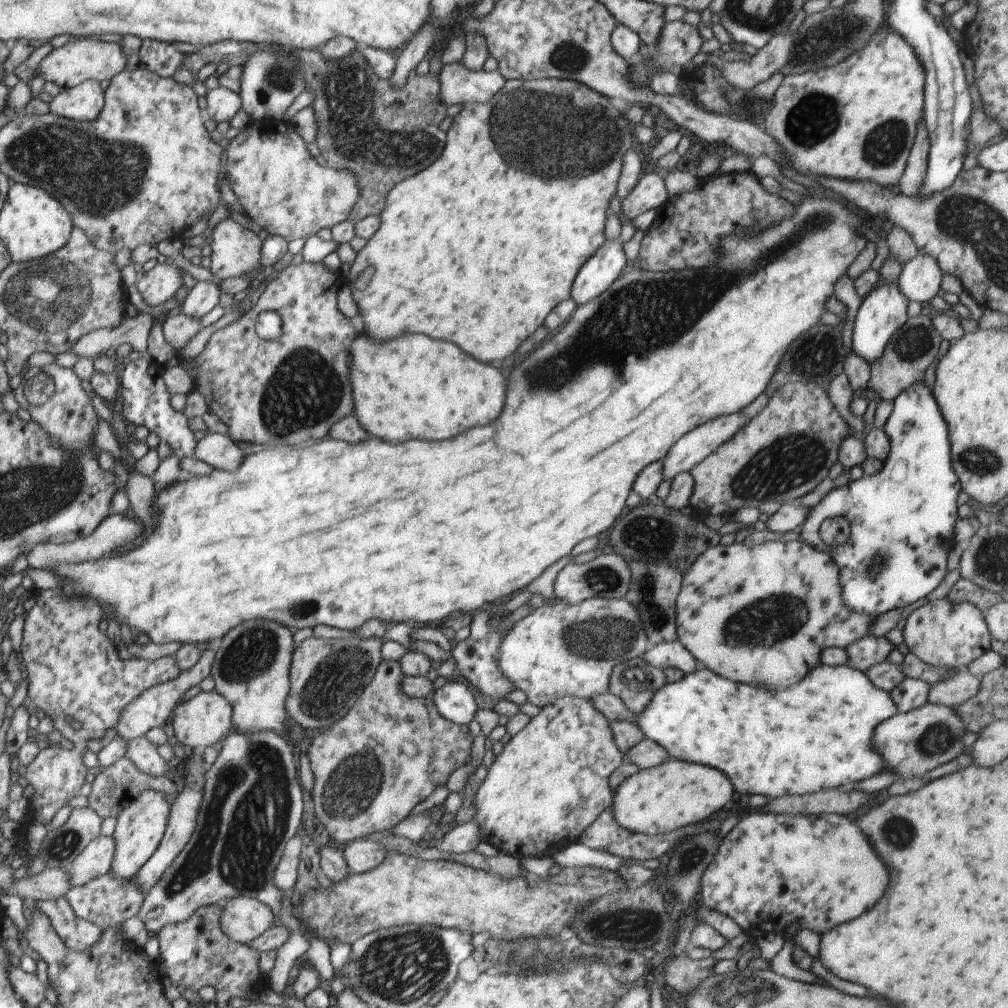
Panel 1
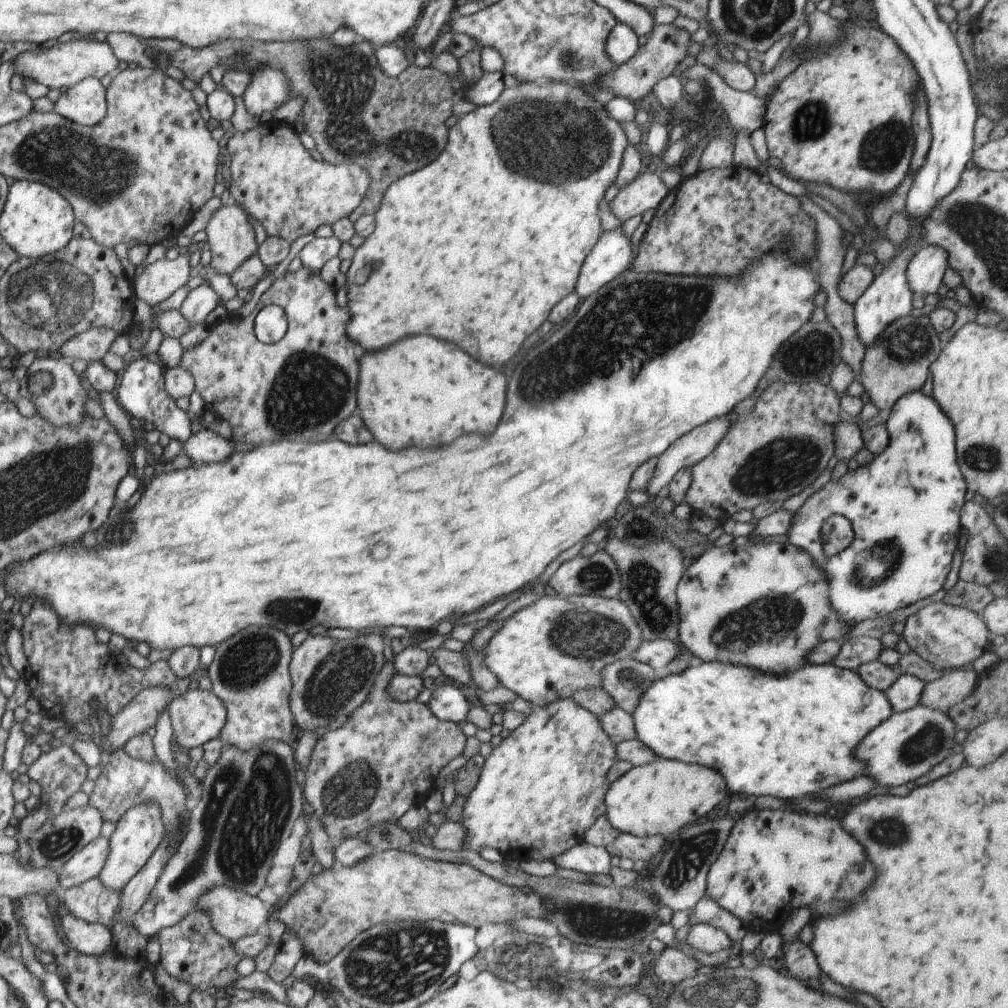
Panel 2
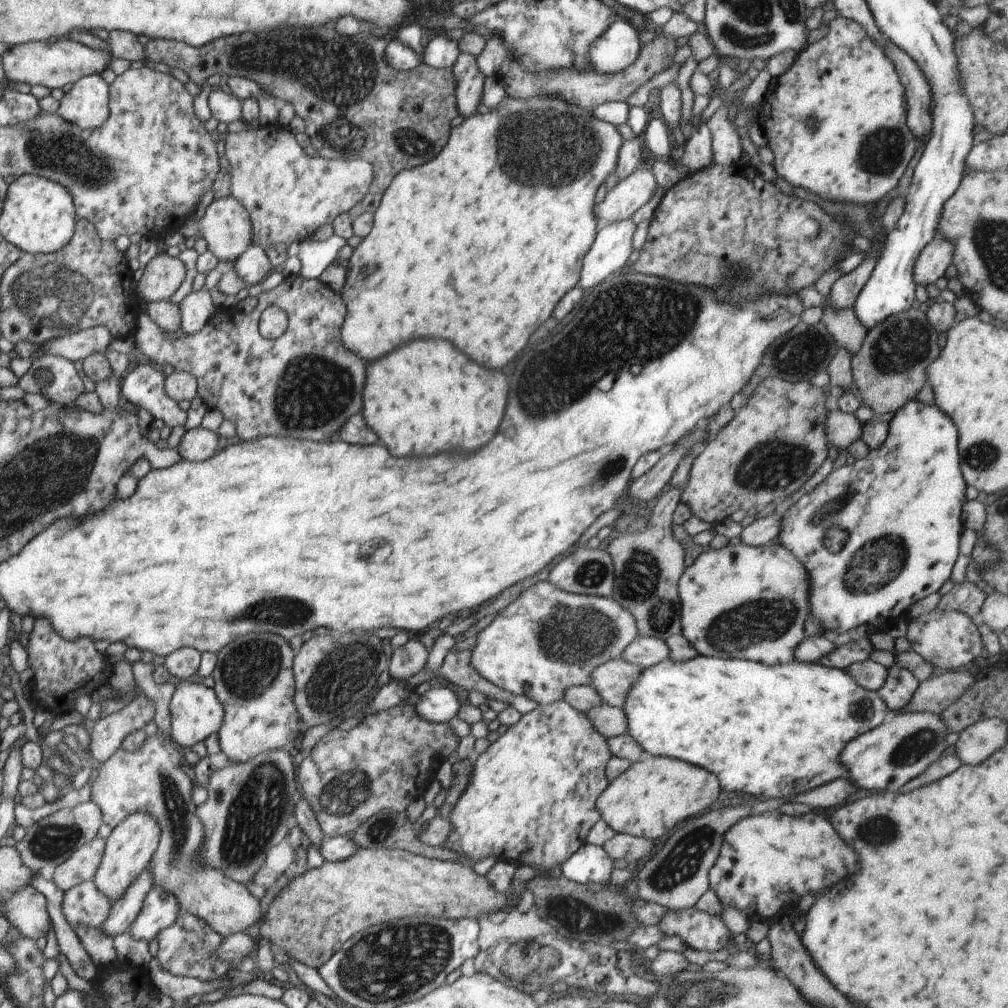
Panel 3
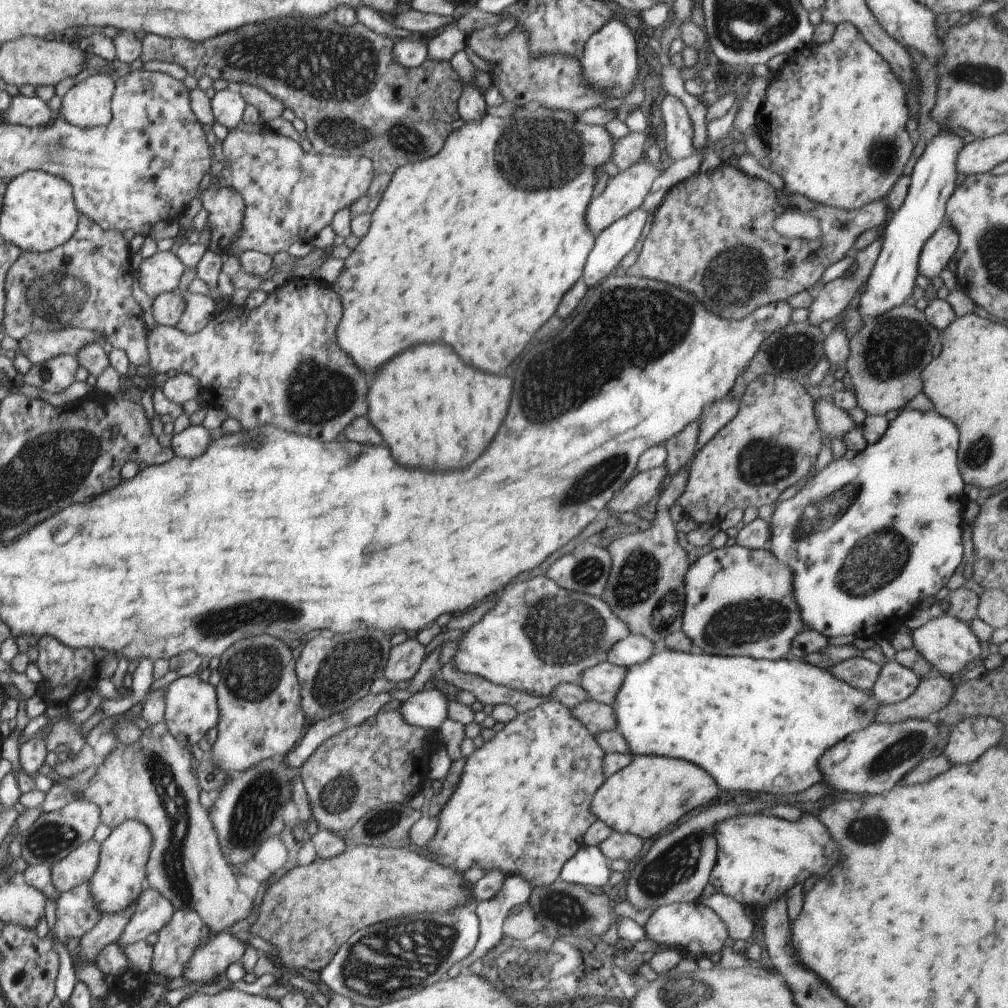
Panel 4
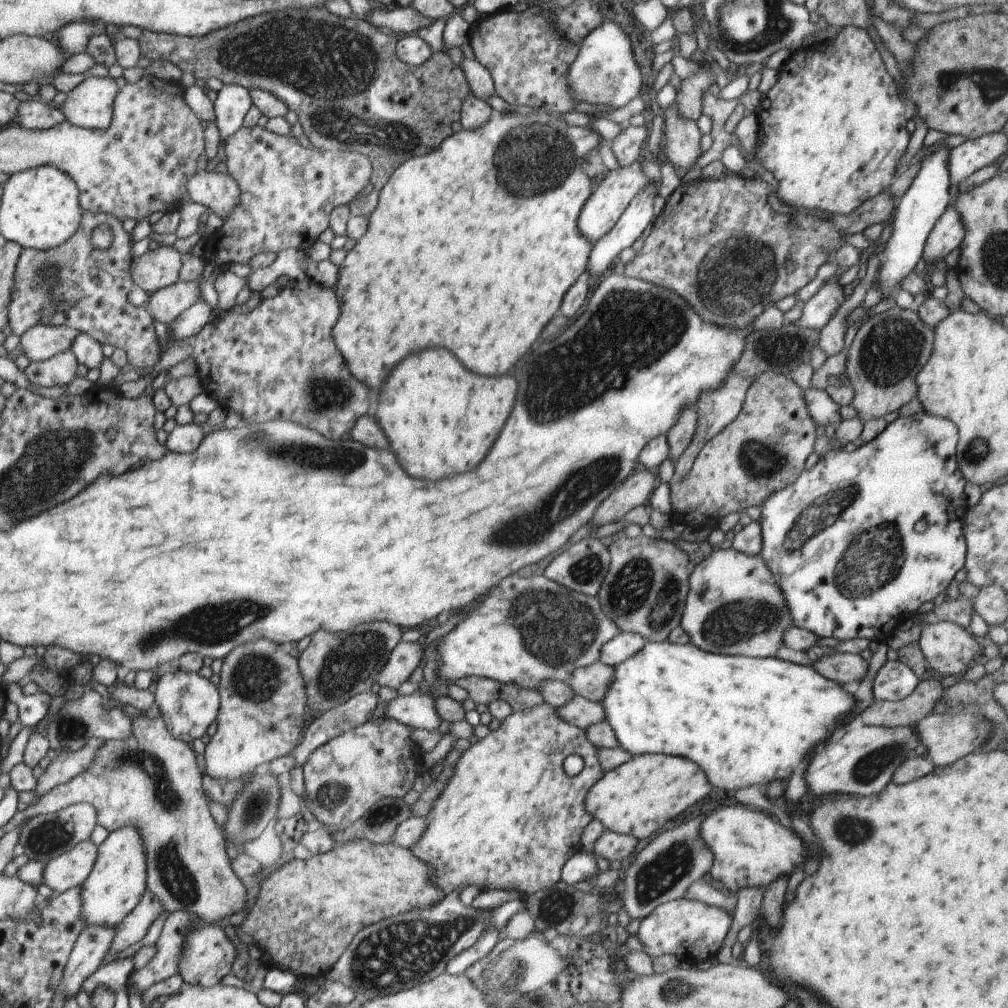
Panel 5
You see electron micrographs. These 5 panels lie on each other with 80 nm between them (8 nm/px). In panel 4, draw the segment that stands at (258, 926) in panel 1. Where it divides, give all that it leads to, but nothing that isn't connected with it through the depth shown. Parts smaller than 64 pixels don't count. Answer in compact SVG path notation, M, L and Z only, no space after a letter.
M156 723L144 730L141 737L131 745L120 742L97 768L96 775L83 790L83 799L99 806L101 823L111 829L120 826L128 819L142 821L153 832L152 854L148 862L147 887L157 890L167 898L174 908L194 911L215 933L228 931L238 920L244 920L255 912L257 903L252 897L238 888L238 875L228 868L228 860L222 852L218 832L214 828L212 818L198 802L200 787L192 774L192 756L182 746L180 740L169 731L166 723Z

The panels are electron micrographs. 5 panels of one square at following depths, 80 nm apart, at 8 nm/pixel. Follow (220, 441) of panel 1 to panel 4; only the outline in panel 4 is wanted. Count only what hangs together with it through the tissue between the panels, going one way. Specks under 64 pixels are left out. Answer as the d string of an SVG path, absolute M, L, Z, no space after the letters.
M204 425L185 428L175 434L171 440L171 447L175 456L195 459L202 456L212 442L212 436Z

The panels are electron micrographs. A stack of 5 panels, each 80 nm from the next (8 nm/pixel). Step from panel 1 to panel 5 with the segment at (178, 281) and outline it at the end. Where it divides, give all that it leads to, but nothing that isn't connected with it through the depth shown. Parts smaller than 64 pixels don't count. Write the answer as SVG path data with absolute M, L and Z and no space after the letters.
M163 245L134 258L131 272L144 292L154 294L174 284L166 280L170 278L178 280L180 266L182 266L180 254L174 250L173 246Z

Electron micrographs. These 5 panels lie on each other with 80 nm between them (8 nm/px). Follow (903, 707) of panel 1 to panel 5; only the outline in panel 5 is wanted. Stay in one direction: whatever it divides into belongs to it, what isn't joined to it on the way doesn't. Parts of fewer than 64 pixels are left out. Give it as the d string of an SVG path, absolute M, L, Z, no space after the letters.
M886 661L875 678L874 693L877 700L899 701L914 692L921 681L919 676L904 663Z

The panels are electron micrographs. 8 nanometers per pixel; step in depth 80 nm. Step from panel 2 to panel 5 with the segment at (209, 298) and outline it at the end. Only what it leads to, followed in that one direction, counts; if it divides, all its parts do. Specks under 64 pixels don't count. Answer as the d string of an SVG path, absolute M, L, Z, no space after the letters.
M205 299L198 300L188 311L184 312L170 328L171 337L174 339L185 339L196 336L212 319L213 308Z

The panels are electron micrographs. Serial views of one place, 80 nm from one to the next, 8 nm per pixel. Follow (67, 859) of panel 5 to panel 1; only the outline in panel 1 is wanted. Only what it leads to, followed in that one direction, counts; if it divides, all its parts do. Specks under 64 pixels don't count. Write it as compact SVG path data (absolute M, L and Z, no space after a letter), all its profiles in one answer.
M98 835L75 858L72 868L68 869L72 887L79 887L90 880L110 872L114 864L117 841L114 836Z

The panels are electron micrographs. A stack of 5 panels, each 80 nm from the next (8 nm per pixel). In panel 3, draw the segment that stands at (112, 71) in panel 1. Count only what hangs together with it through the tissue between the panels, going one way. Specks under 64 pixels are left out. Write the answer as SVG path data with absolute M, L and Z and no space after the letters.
M58 39L56 42L30 41L21 45L13 45L2 56L2 66L7 80L10 82L26 82L26 84L41 84L48 88L66 89L86 75L100 75L108 69L108 64L114 58L110 51L95 49L87 44Z

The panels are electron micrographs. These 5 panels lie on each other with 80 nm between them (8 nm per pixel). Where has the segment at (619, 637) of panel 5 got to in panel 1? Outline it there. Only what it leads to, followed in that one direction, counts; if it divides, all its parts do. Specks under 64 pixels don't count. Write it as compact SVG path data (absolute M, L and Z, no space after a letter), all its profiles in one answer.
M678 639L651 645L642 657L652 666L663 670L670 667L680 669L685 675L696 672L700 666L694 656L682 646Z

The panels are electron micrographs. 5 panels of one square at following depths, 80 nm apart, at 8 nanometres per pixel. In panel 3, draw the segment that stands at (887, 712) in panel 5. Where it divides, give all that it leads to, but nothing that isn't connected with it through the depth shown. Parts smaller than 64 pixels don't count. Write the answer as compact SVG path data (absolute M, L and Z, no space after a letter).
M967 669L943 671L919 683L912 700L902 711L928 711L940 715L954 704L976 680Z

